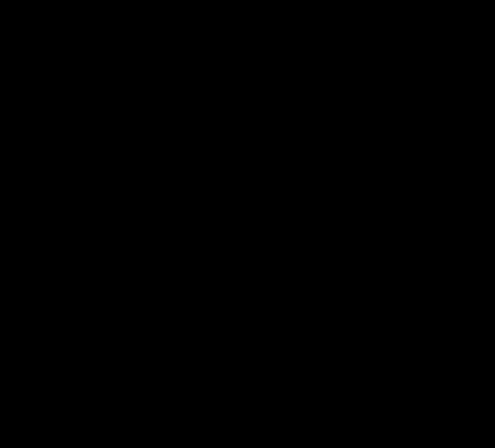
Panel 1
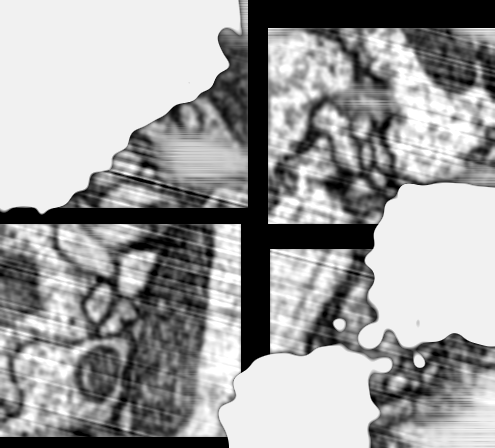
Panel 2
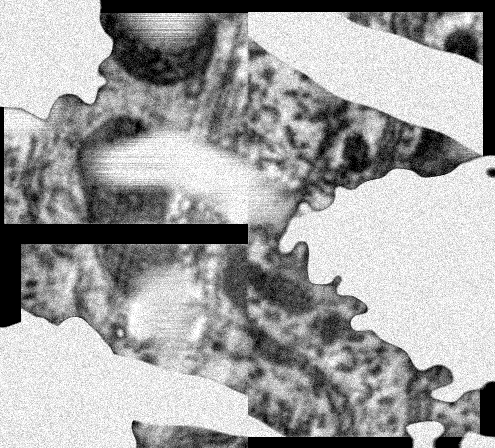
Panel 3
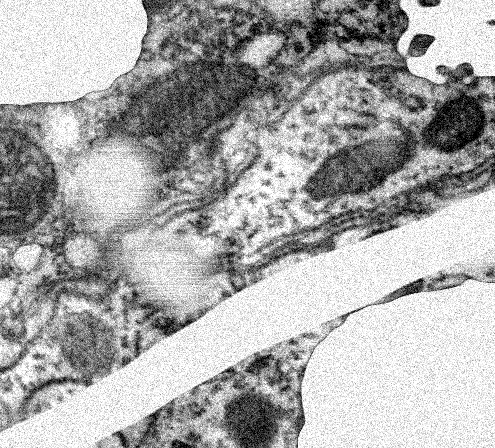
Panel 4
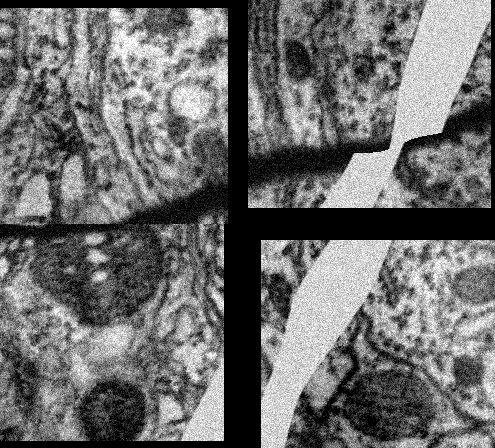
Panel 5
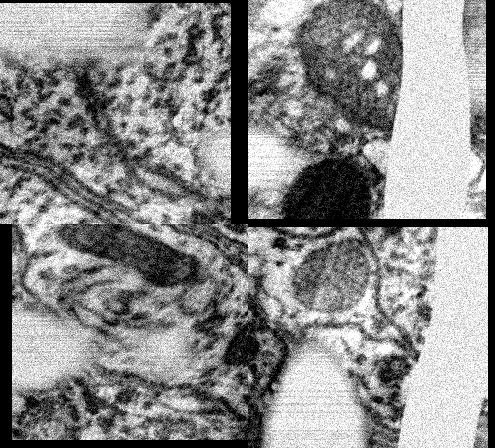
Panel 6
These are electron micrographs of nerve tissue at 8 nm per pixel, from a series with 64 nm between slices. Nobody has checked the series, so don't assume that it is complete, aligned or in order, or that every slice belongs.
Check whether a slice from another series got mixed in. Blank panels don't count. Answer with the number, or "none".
2

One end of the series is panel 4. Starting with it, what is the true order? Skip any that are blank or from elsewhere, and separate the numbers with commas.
4, 3, 6, 5

